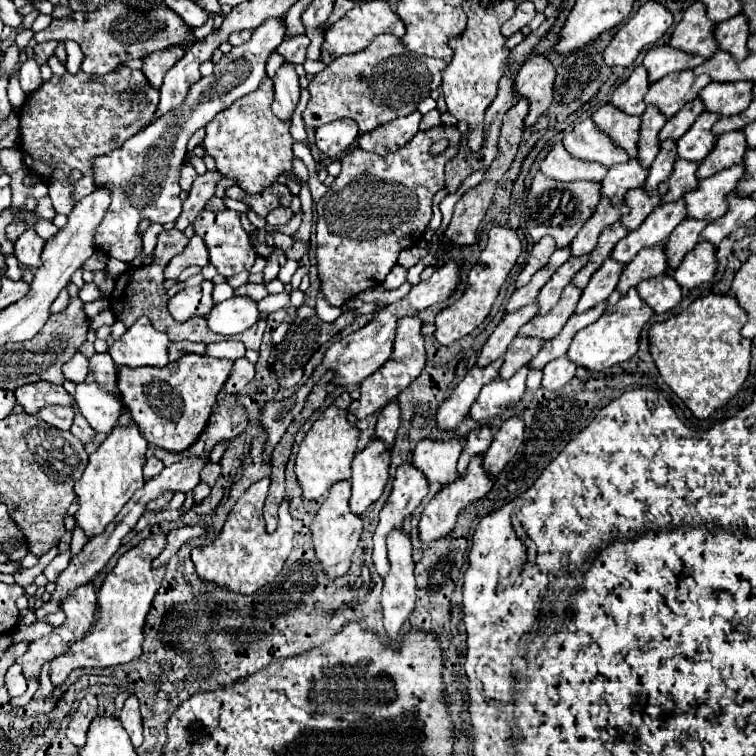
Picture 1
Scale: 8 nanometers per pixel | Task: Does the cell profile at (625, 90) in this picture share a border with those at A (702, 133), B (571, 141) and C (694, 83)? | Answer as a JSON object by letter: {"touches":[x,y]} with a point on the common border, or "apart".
{"A":"apart","B":"apart","C":{"touches":[644,95]}}

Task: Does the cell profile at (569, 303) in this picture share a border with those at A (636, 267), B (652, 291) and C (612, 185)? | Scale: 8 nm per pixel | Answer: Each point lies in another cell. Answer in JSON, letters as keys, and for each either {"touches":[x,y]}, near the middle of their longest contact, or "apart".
{"A":"apart","B":"apart","C":"apart"}

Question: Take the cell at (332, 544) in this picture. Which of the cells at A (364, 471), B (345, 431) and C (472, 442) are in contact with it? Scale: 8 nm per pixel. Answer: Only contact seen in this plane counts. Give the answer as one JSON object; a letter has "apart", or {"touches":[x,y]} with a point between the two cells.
{"A":{"touches":[348,500]},"B":{"touches":[331,486]},"C":"apart"}

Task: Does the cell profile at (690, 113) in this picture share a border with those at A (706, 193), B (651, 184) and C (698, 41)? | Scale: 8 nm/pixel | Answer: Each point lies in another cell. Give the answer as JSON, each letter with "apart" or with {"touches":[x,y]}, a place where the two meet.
{"A":"apart","B":{"touches":[669,139]},"C":"apart"}

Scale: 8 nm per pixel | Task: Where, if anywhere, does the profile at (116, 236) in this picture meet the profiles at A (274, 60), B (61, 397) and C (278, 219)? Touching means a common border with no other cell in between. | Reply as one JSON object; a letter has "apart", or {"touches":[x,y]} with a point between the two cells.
{"A":{"touches":[265,64]},"B":"apart","C":"apart"}

